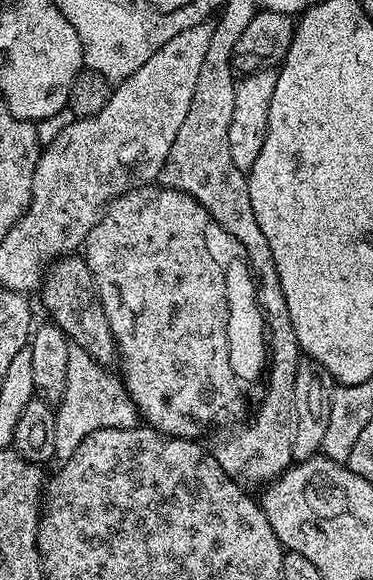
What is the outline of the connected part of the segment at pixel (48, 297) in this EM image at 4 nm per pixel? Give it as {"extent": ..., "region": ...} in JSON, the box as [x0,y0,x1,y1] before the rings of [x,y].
{"extent":[38,256,118,368],"region":[[[83,256],[57,258],[44,275],[38,297],[44,301],[44,310],[52,317],[49,319],[67,336],[69,343],[85,349],[94,361],[105,368],[111,367],[117,361],[118,351],[110,320],[106,320],[106,312],[102,308],[102,300],[96,287],[96,278],[90,272],[88,262]]]}

